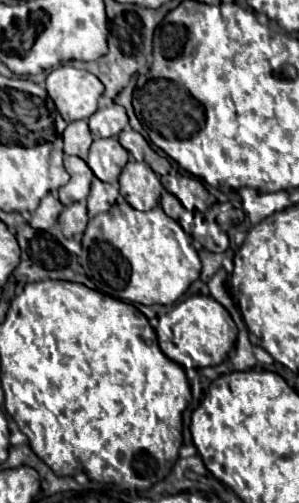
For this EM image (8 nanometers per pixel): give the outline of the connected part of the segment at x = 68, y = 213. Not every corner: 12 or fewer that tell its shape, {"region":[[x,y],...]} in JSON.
{"region":[[75,202],[59,216],[65,237],[87,225],[86,205]]}

